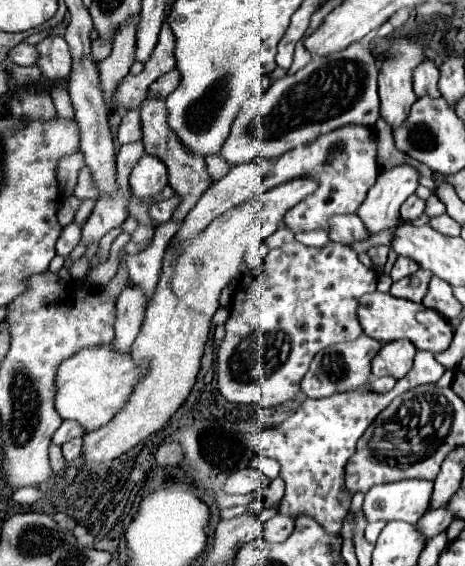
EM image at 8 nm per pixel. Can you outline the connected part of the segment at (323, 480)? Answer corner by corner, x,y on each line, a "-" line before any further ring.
416,352
414,368
396,382
386,394
374,394
366,388
356,392
334,394
330,398
306,400
296,412
296,426
272,426
252,436
252,448
262,456
280,462
280,478
286,482
286,496
280,504
280,514
310,516
326,528
326,532
340,532
342,520
350,510
352,496
344,490
344,468
354,454
356,442
372,424
372,420
402,392
418,386
432,384
444,374
444,366
436,362
430,352

